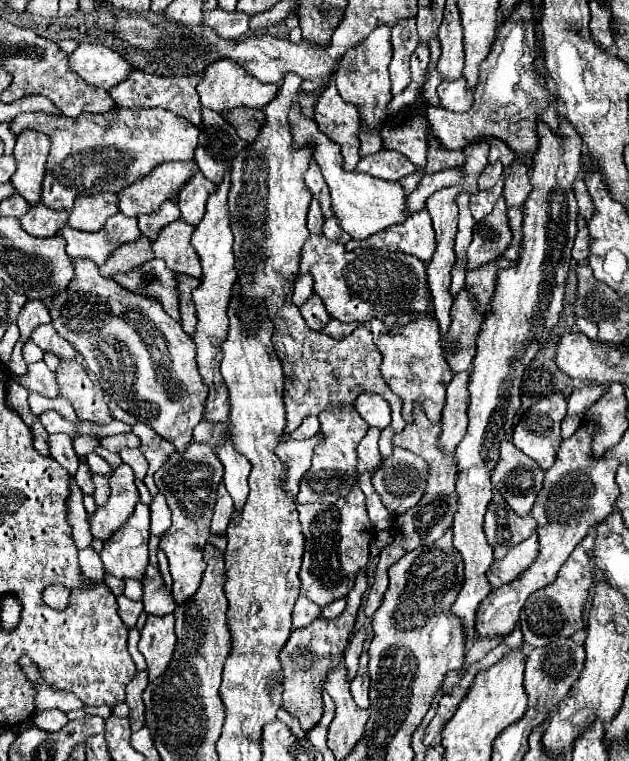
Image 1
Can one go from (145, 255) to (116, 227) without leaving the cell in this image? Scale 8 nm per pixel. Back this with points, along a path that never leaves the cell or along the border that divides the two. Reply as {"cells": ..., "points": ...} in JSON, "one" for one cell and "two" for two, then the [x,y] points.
{"cells":"two","points":[[98,266],[107,261],[109,255],[123,245],[123,243],[136,241],[142,234]]}

